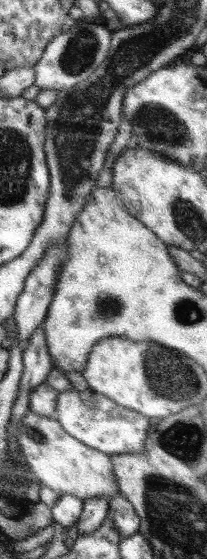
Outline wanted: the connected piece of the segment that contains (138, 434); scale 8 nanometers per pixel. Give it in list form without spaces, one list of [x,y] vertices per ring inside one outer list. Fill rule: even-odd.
[[[78,390],[59,392],[55,410],[52,411],[62,429],[84,445],[107,455],[144,453],[144,440],[151,426],[151,419],[133,409],[122,407],[106,395]]]

